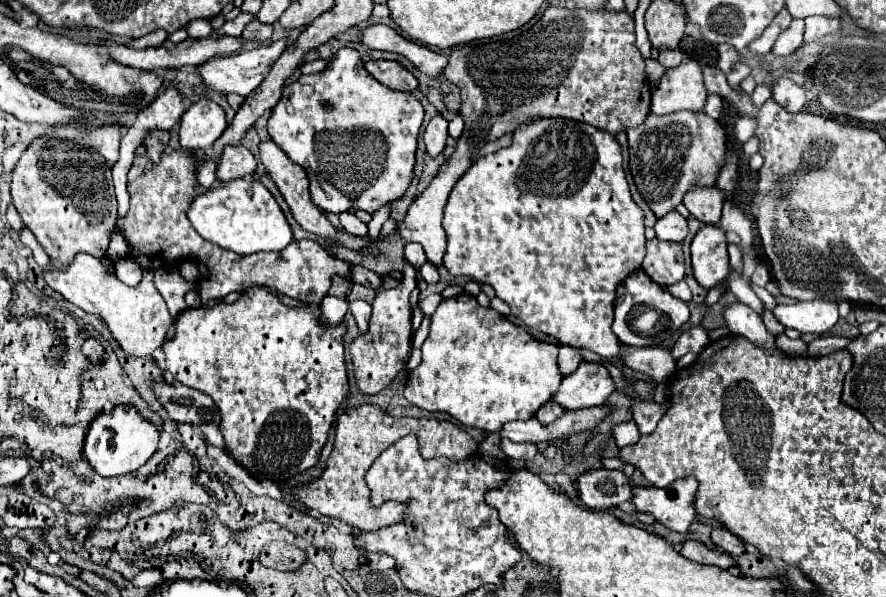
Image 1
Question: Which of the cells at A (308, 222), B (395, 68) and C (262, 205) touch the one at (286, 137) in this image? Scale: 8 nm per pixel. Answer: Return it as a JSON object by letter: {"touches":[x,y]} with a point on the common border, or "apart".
{"A":{"touches":[305,173]},"B":{"touches":[382,82]},"C":"apart"}

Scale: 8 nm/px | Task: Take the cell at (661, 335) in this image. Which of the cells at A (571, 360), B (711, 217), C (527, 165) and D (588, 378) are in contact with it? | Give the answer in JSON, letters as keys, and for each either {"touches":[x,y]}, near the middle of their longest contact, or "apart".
{"A":"apart","B":"apart","C":{"touches":[614,304]},"D":"apart"}

